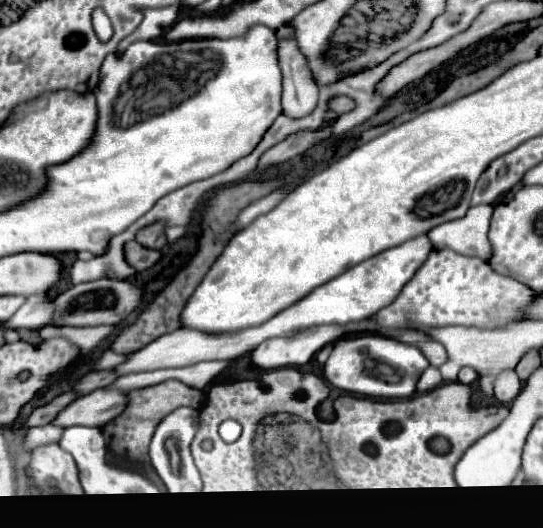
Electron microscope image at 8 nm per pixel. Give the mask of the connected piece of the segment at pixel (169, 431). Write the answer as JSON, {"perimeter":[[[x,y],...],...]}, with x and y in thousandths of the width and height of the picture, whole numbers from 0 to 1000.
{"perimeter":[[[333,769],[326,777],[319,777],[311,788],[304,788],[297,795],[297,803],[285,814],[285,826],[278,833],[278,879],[285,886],[285,894],[293,898],[293,905],[300,909],[300,917],[308,920],[311,936],[319,939],[337,939],[337,936],[370,936],[370,905],[366,905],[366,890],[355,879],[355,864],[348,856],[348,841],[359,830],[366,807],[366,777],[348,773],[348,769]]]}

